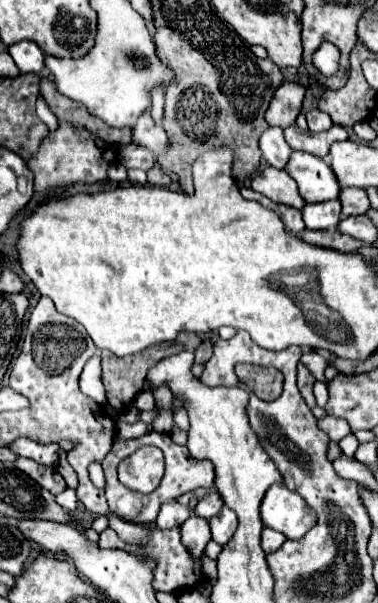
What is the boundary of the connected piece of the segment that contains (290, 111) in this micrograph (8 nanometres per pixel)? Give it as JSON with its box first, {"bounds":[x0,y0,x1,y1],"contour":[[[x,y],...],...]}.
{"bounds":[265,81,305,129],"contour":[[[283,81],[277,87],[277,93],[273,95],[273,101],[269,103],[269,109],[265,113],[267,123],[277,125],[281,129],[289,127],[301,111],[303,95],[305,95],[305,87],[301,87],[295,81]]]}

